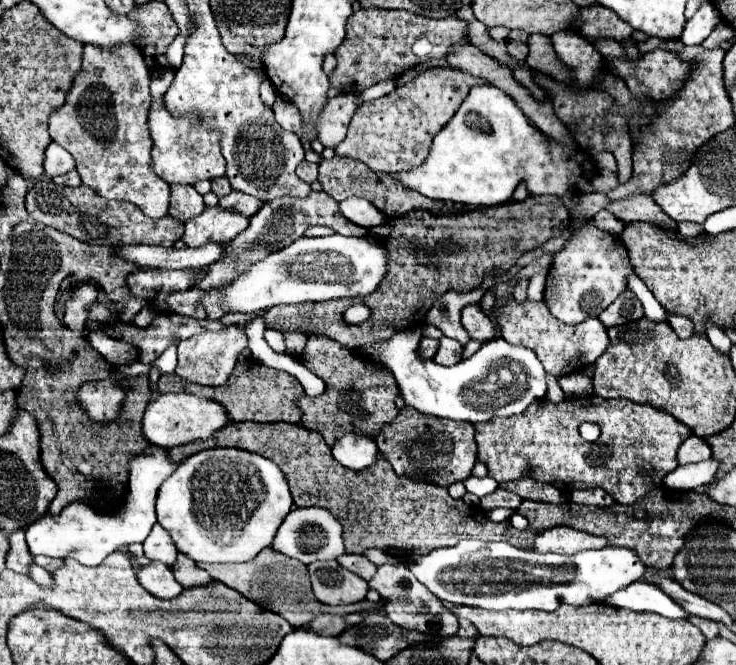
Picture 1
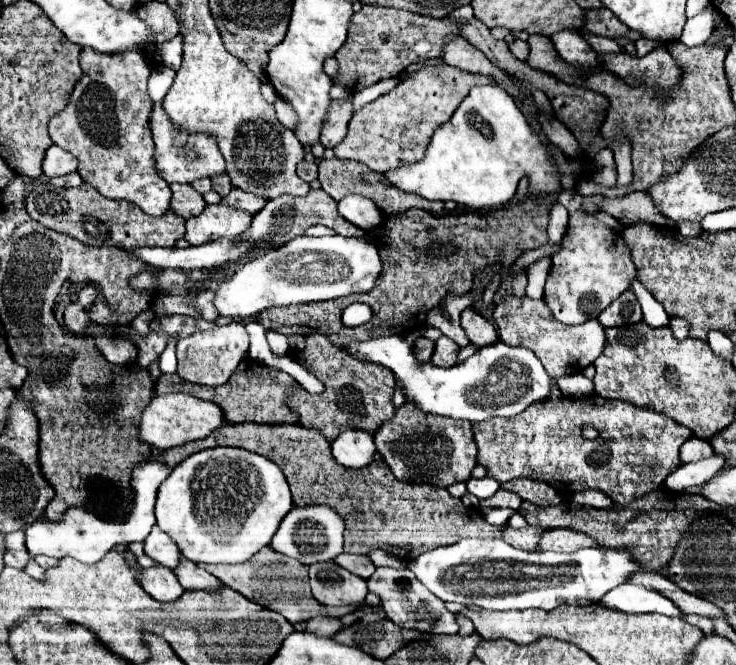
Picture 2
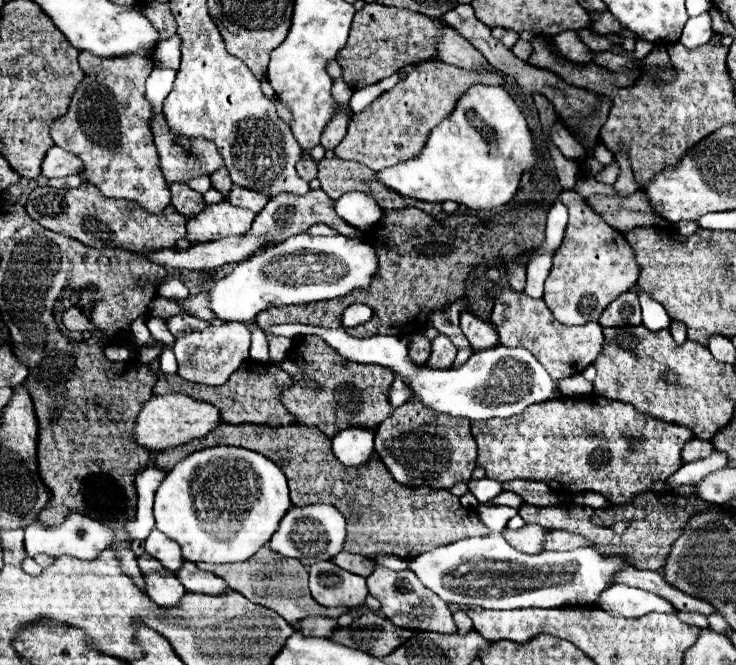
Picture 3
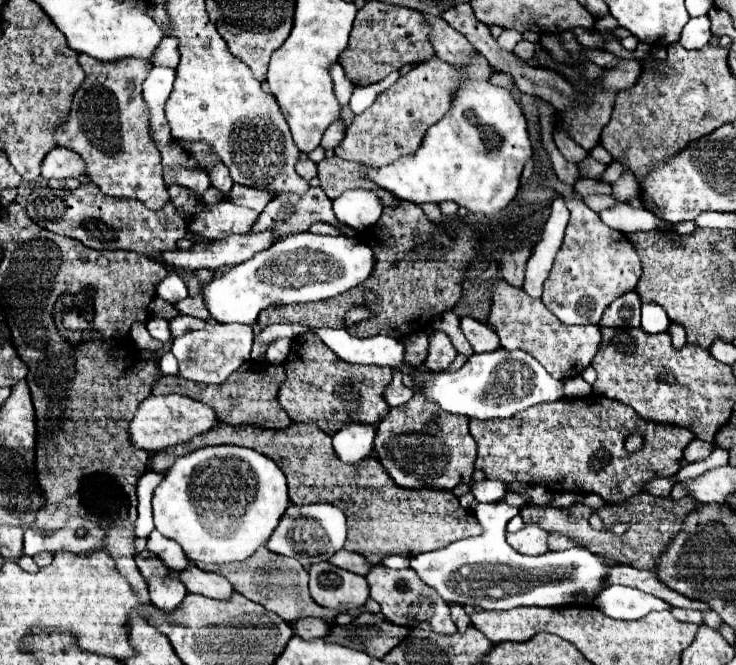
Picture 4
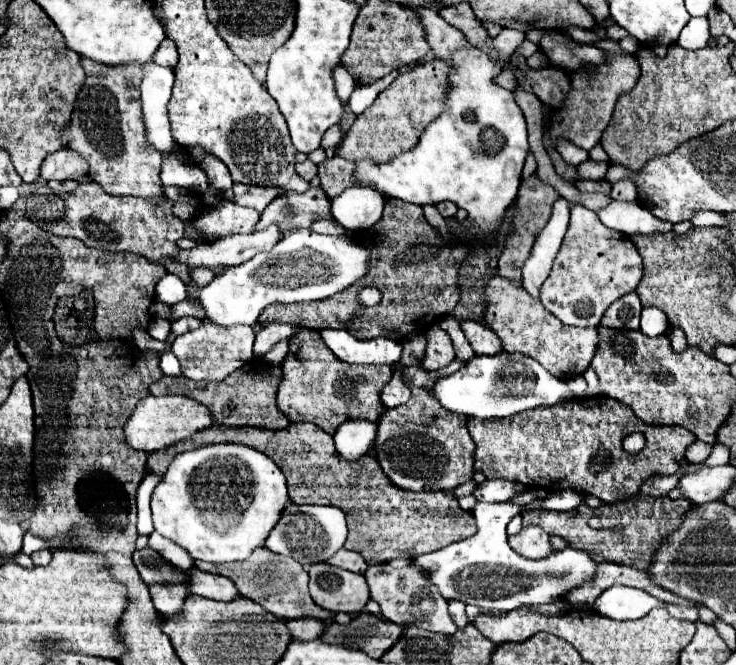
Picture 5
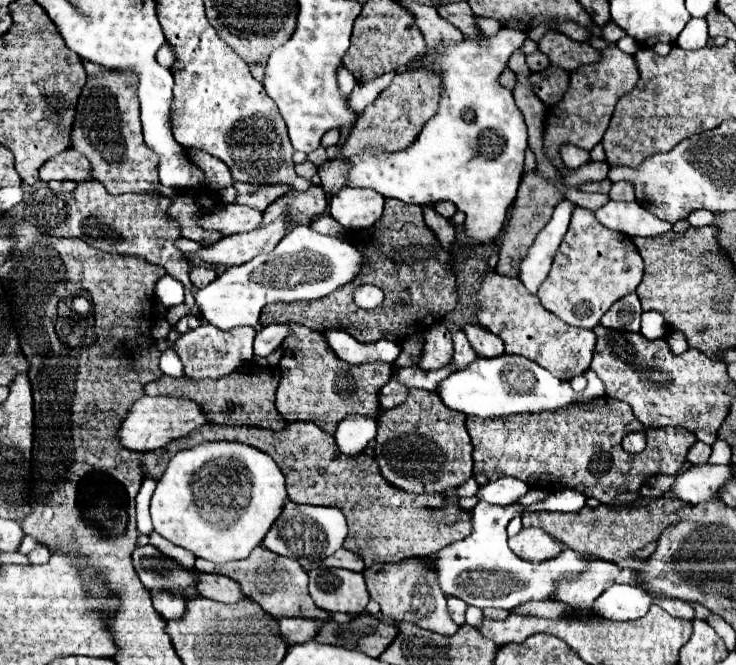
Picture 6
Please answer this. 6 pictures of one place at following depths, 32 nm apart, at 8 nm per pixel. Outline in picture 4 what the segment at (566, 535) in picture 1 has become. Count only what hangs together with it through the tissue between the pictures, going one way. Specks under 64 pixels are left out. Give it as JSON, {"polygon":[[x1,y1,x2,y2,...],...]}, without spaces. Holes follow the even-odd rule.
{"polygon":[[550,534,548,536,548,548,550,550,566,550,566,548,572,548,572,546,576,546,576,542,566,538,564,534]]}

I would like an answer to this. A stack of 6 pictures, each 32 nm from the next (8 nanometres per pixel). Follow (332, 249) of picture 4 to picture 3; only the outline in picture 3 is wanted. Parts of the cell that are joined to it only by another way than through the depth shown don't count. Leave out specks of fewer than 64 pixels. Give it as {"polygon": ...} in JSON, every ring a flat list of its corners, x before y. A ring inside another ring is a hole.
{"polygon":[[298,234,284,242,278,242,264,252,240,262,230,274,210,284,210,310,216,318,224,322,244,322,250,324,256,320,258,312,270,306,288,306,288,304,304,304,304,302,318,302,344,296,354,288,368,288,370,278,376,274,376,252,370,244,358,238,344,238,344,236,308,236]]}

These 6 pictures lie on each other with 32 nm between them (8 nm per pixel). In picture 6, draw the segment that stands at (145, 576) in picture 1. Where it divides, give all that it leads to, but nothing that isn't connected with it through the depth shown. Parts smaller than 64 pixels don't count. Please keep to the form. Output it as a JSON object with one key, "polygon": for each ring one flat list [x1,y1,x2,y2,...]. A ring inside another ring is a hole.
{"polygon":[[150,592,154,610,166,620,182,620,186,612,186,602,180,596,172,596,172,592]]}

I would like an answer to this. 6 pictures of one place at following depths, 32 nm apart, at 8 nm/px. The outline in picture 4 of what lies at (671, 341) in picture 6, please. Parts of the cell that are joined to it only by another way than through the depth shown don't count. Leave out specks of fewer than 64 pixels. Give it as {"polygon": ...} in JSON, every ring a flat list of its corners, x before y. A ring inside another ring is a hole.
{"polygon":[[672,324,668,328,668,332,672,336,672,346,674,348,684,348,684,344,686,344,686,332,684,332,684,328,680,328,678,324]]}

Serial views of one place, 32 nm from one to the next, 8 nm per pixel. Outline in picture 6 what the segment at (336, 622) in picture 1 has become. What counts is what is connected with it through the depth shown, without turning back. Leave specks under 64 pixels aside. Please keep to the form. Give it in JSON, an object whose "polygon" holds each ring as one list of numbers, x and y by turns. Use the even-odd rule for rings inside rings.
{"polygon":[[278,618,276,622,288,646,304,644,312,640,312,636,316,634,316,628,320,626,318,620,306,620,306,618]]}

